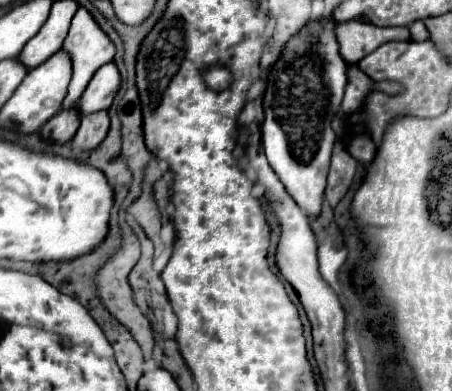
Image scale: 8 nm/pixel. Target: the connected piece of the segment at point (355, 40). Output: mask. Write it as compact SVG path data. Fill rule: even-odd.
M358 20L336 24L332 32L346 64L358 63L386 40L406 40L404 28L380 28L374 24L362 24Z

